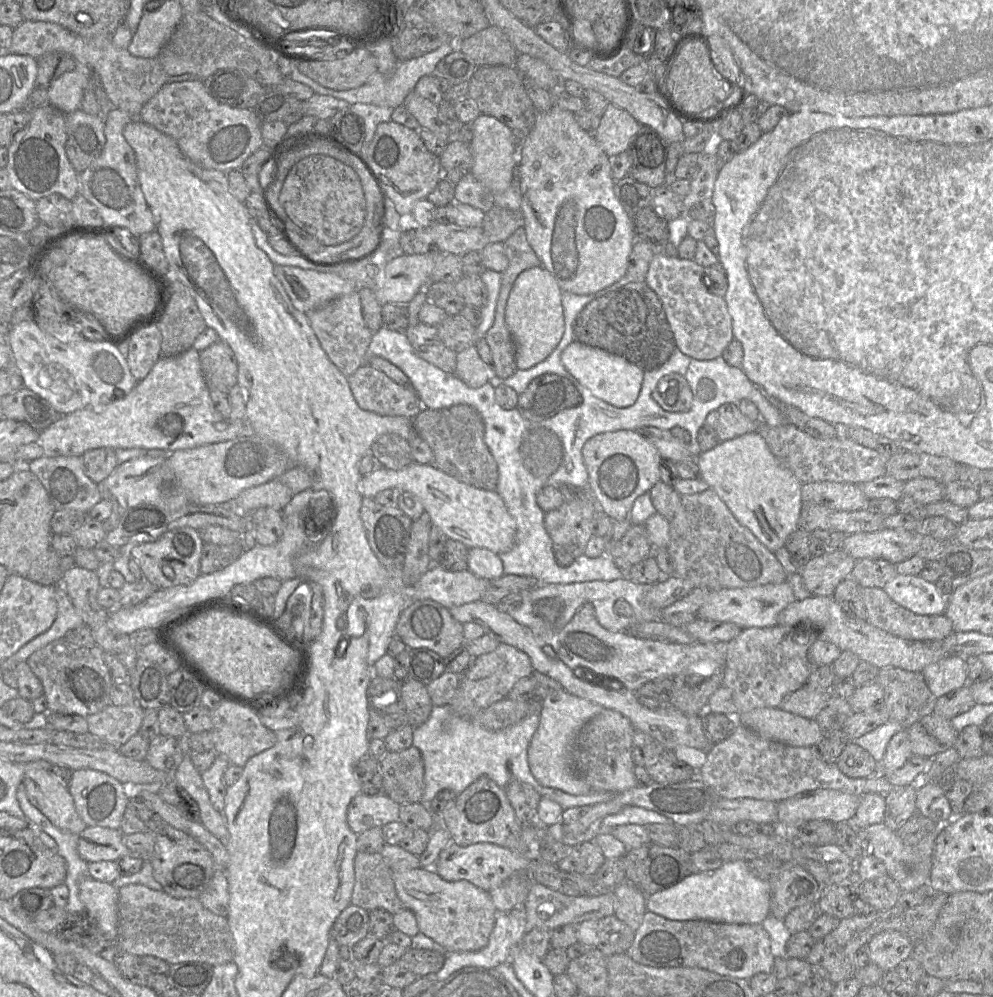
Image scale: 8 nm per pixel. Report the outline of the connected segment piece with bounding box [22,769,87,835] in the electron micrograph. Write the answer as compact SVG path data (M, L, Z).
M44 769L27 770L22 784L29 802L57 828L80 834L86 823L78 815L66 784Z

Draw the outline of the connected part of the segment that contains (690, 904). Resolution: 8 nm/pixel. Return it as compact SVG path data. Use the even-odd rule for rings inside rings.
M727 861L714 871L703 871L684 878L668 889L647 895L646 908L664 918L677 921L706 920L727 924L761 924L770 915L770 882L761 880L749 871L747 861Z

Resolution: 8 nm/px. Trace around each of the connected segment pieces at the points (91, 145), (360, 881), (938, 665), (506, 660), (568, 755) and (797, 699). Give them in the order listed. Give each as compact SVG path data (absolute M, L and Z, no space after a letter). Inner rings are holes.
M79 109L66 114L66 133L67 157L76 172L81 173L99 157L105 146L104 122L99 116Z
M358 851L356 854L351 904L367 911L383 909L391 914L404 908L395 889L393 870L381 853Z
M948 655L927 665L921 672L931 693L938 699L968 683L965 657Z
M500 643L494 651L473 658L470 666L461 675L460 686L476 707L482 709L506 698L515 683L521 678L531 676L533 671L527 654L508 644Z
M549 689L541 702L539 726L528 747L528 763L533 776L543 786L572 795L586 795L592 788L574 771L577 737L582 727L604 708L564 689Z
M806 684L784 697L778 708L807 719L814 719L826 707L831 692L818 691Z

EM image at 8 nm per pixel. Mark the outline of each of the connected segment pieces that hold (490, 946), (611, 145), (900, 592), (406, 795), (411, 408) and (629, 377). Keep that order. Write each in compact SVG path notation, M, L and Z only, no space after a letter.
M498 911L494 929L487 945L478 951L447 953L446 961L436 973L438 981L447 979L465 967L496 968L510 962L514 949L521 945L528 932L528 922L524 915Z
M608 104L600 117L594 138L608 157L627 151L640 124L625 110Z
M897 574L883 590L898 605L917 615L944 614L947 598L938 591L936 584L913 575Z
M411 746L407 749L387 751L379 761L383 777L383 793L402 804L421 802L425 788L425 768L421 751Z
M370 365L359 367L348 377L348 382L355 401L363 410L413 420L423 408L412 388L395 383Z
M572 342L563 350L561 362L582 386L588 388L595 397L612 406L618 408L629 407L636 402L639 396L644 372L620 356L600 348Z

